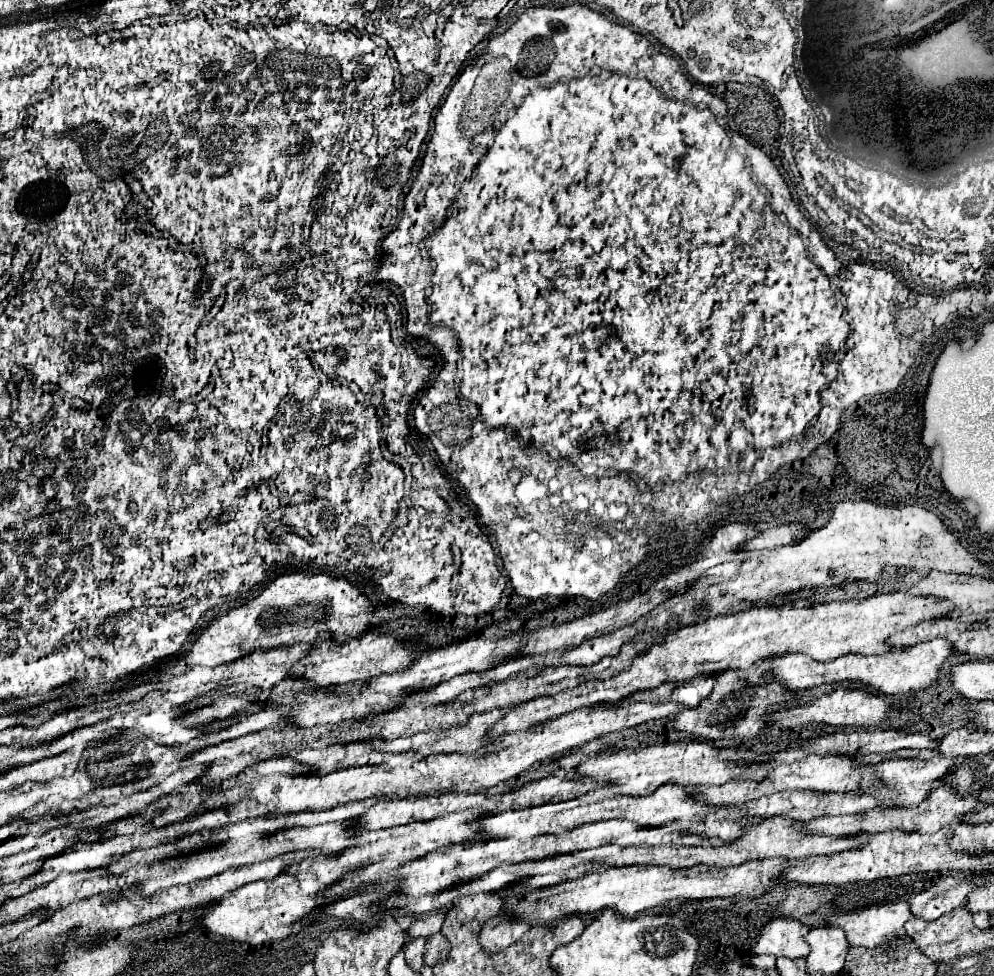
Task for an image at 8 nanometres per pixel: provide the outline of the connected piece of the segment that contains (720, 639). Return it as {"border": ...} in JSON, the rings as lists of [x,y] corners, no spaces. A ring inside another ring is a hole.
{"border":[[[908,591],[896,593],[876,593],[868,599],[852,601],[832,601],[816,607],[752,607],[748,611],[720,615],[706,619],[702,623],[680,627],[672,631],[662,645],[652,647],[648,653],[638,655],[628,671],[622,671],[604,681],[588,681],[576,689],[564,691],[558,697],[538,697],[530,703],[515,707],[491,729],[488,740],[494,741],[506,734],[532,725],[538,725],[546,719],[570,713],[574,709],[592,705],[596,701],[618,701],[634,691],[654,689],[664,681],[686,681],[694,675],[724,671],[724,669],[748,669],[756,661],[770,659],[772,655],[784,653],[804,653],[814,661],[832,661],[848,653],[858,655],[882,655],[902,647],[888,645],[888,637],[896,631],[920,625],[924,621],[936,621],[954,611],[952,603],[946,603],[936,597],[916,597]]]}

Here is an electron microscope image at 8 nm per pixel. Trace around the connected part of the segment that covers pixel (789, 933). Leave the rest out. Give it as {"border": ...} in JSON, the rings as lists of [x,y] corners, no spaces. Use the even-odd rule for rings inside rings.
{"border":[[[772,919],[768,921],[758,935],[758,941],[754,945],[754,953],[770,953],[776,957],[806,957],[808,947],[806,947],[806,933],[810,929],[794,919]]]}

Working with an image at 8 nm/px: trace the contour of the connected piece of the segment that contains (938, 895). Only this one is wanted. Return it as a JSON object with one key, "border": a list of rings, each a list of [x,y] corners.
{"border":[[[942,877],[936,885],[910,899],[910,911],[914,917],[934,921],[940,915],[962,907],[968,901],[966,897],[972,889],[974,885],[964,877]]]}

